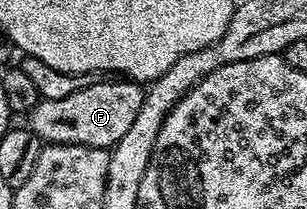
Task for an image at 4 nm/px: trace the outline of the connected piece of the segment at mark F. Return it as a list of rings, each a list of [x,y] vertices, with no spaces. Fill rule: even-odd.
[[[109,80],[82,84],[71,96],[63,100],[41,100],[27,115],[28,129],[32,130],[42,143],[83,144],[91,148],[109,150],[126,134],[127,128],[139,113],[145,90],[142,83],[132,80]]]

